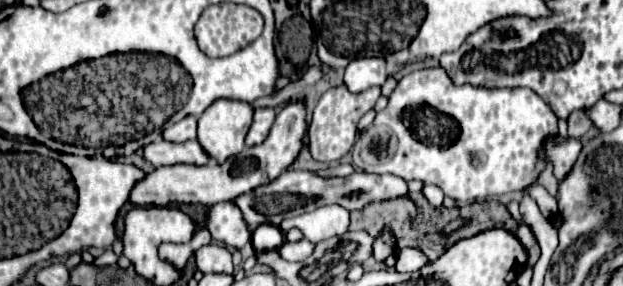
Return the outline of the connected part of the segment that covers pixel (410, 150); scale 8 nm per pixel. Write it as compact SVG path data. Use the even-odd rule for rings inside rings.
M443 68L435 70L417 70L407 76L403 76L389 96L389 104L377 112L373 124L365 128L365 132L359 132L355 148L353 148L353 164L369 174L393 174L403 180L419 180L423 184L439 186L445 196L467 202L467 200L485 200L491 196L501 196L505 192L513 190L527 190L537 176L545 170L547 158L545 158L545 144L559 136L557 128L557 116L553 110L527 88L503 88L503 90L487 90L487 88L475 88L475 86L455 86ZM417 104L431 106L443 114L453 116L459 122L459 136L449 146L427 146L419 142L409 126L409 122L403 118L405 108L413 108Z

